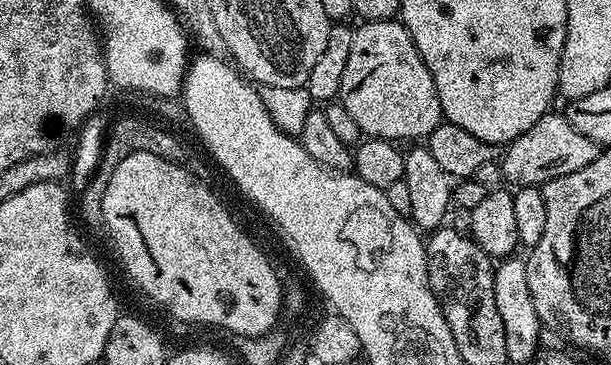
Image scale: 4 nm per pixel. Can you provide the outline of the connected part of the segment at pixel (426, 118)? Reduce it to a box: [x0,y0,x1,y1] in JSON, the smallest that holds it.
[338,21,444,140]

